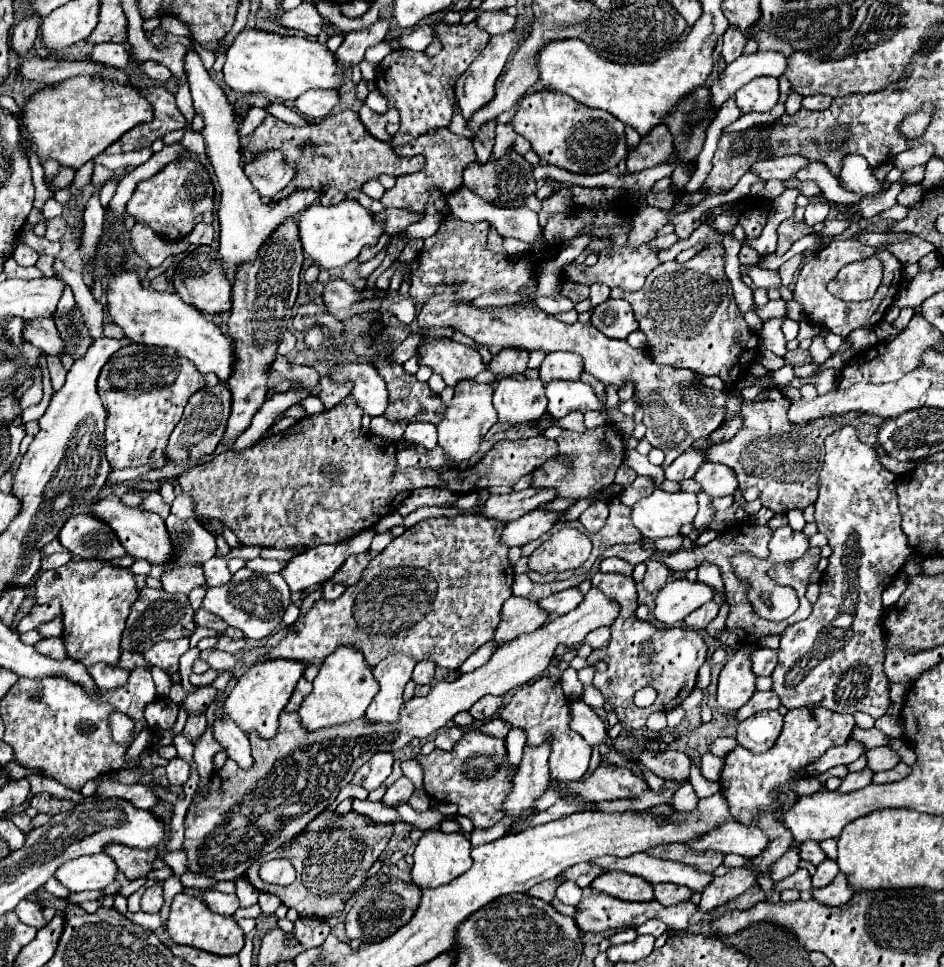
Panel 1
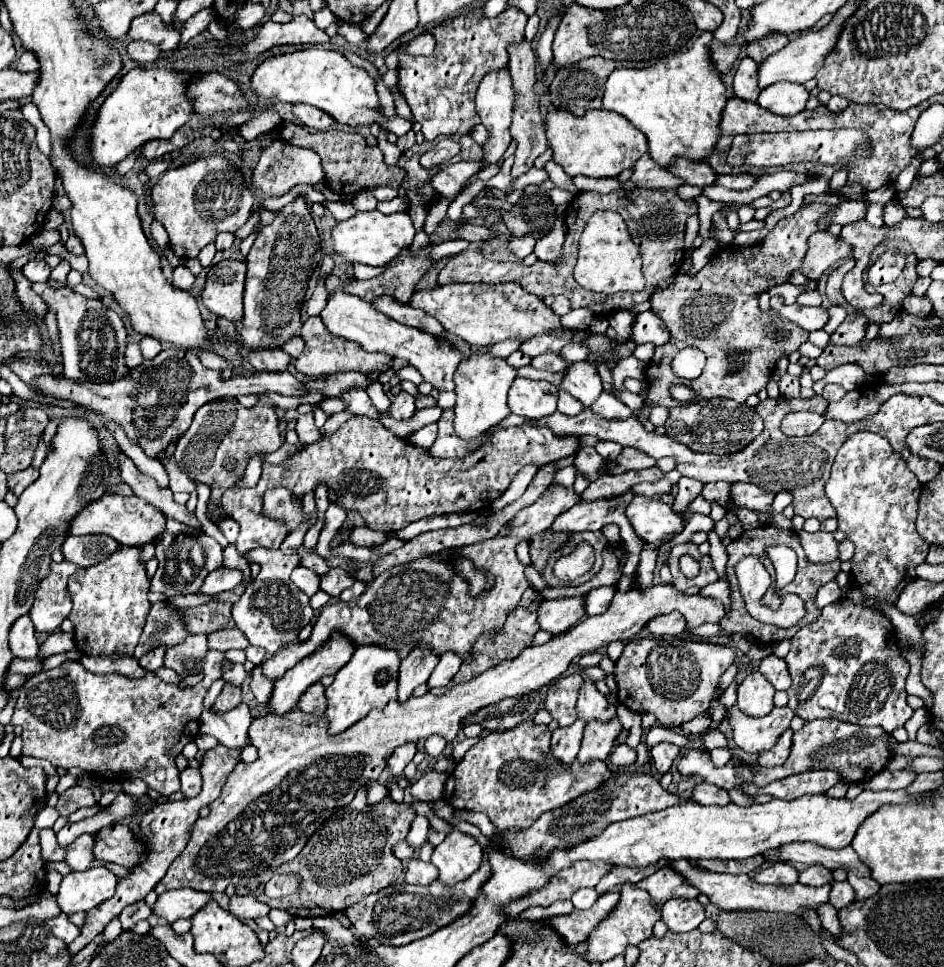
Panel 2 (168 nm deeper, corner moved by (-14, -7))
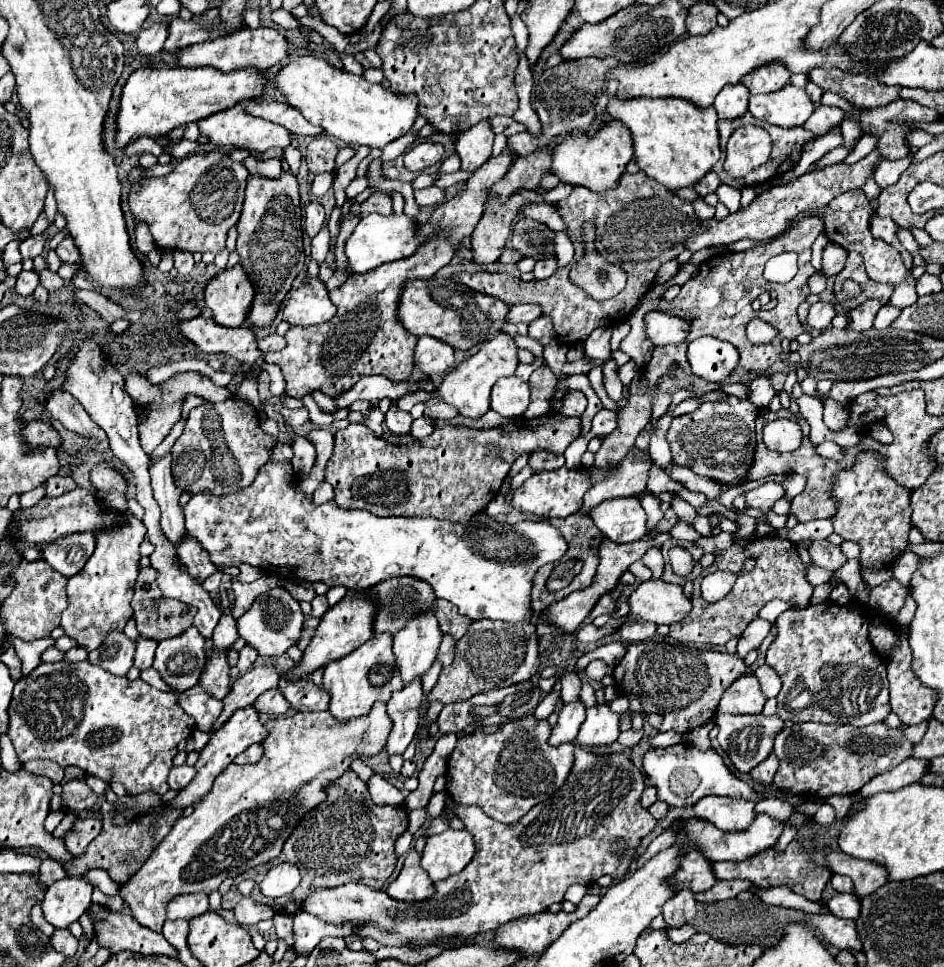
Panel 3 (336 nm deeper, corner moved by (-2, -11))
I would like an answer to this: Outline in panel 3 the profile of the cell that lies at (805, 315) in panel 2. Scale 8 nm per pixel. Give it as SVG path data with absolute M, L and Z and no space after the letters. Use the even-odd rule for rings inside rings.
M818 301L810 307L810 315L808 315L808 325L814 329L826 329L830 327L832 319L836 315L836 307L828 301Z

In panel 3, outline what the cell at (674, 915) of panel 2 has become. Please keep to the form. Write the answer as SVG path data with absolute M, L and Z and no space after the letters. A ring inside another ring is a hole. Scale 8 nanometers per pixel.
M680 889L676 897L672 897L664 909L662 915L668 923L668 927L680 927L688 923L696 915L696 899L690 889Z

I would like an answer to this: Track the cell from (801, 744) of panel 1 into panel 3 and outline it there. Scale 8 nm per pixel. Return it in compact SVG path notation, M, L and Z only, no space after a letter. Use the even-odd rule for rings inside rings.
M884 721L854 729L852 725L796 723L776 737L776 757L780 767L774 787L792 795L828 799L832 795L852 795L872 777L894 769L912 755L914 743L904 737L904 727L888 727Z

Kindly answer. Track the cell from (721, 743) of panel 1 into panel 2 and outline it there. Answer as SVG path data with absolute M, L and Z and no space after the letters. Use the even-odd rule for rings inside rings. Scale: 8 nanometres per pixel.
M708 729L708 731L702 735L702 743L706 745L708 751L720 749L720 747L728 749L728 741L726 741L726 737L724 737L718 729Z

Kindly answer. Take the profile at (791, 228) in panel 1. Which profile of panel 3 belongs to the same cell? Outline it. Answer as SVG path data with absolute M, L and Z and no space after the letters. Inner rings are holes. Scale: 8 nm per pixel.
M828 243L824 247L824 253L822 253L822 269L820 269L820 273L826 275L826 277L840 273L844 263L846 263L846 255L848 255L846 249Z

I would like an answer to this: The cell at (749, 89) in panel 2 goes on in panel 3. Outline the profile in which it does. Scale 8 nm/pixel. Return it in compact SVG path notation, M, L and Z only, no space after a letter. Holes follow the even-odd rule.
M738 83L738 85L726 85L714 101L714 109L718 113L718 119L738 119L748 111L748 89Z

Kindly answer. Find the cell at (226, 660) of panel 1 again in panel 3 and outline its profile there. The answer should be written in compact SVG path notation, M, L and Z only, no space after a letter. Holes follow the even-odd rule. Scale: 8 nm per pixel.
M272 689L272 691L266 691L262 693L258 699L256 699L256 709L260 713L268 713L268 715L286 715L290 711L290 703L282 697L280 689Z

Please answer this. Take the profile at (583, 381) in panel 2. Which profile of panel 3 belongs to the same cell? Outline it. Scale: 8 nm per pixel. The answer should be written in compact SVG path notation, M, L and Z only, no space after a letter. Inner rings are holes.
M570 391L562 399L562 413L568 417L580 417L586 409L586 395L580 391Z

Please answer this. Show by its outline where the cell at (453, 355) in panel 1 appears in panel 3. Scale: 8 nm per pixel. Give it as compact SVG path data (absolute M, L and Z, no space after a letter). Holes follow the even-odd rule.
M311 259L308 263L310 281L298 287L284 305L284 321L288 321L290 325L318 325L336 315L336 307L330 303L328 291L318 279L318 273L319 265Z

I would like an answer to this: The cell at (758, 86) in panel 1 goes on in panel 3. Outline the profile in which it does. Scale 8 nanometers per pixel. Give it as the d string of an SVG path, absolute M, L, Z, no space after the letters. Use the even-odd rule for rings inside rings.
M788 85L776 93L752 95L748 111L760 121L790 129L804 125L804 121L816 111L816 107L806 89Z

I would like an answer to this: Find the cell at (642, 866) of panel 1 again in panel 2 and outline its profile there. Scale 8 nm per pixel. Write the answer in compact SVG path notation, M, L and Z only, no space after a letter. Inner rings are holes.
M686 859L668 861L668 865L674 865L674 869L678 869L678 873L682 873L682 877L690 877L690 885L694 885L694 889L698 889L702 895L706 895L710 899L710 903L714 903L716 907L726 909L726 911L728 909L730 911L732 909L762 909L762 911L768 912L800 915L804 907L816 909L818 903L826 903L828 893L830 893L830 885L821 887L806 887L800 883L763 885L752 881L748 875L724 875L724 873L714 873L714 871L704 871L704 869L690 869L690 863Z

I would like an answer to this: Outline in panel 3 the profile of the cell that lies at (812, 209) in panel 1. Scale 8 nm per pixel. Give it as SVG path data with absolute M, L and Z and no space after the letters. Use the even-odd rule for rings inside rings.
M844 119L840 125L840 133L844 135L844 141L846 141L844 145L850 149L854 149L854 145L856 145L854 141L862 137L862 129L860 129L858 121L854 121L854 119Z

